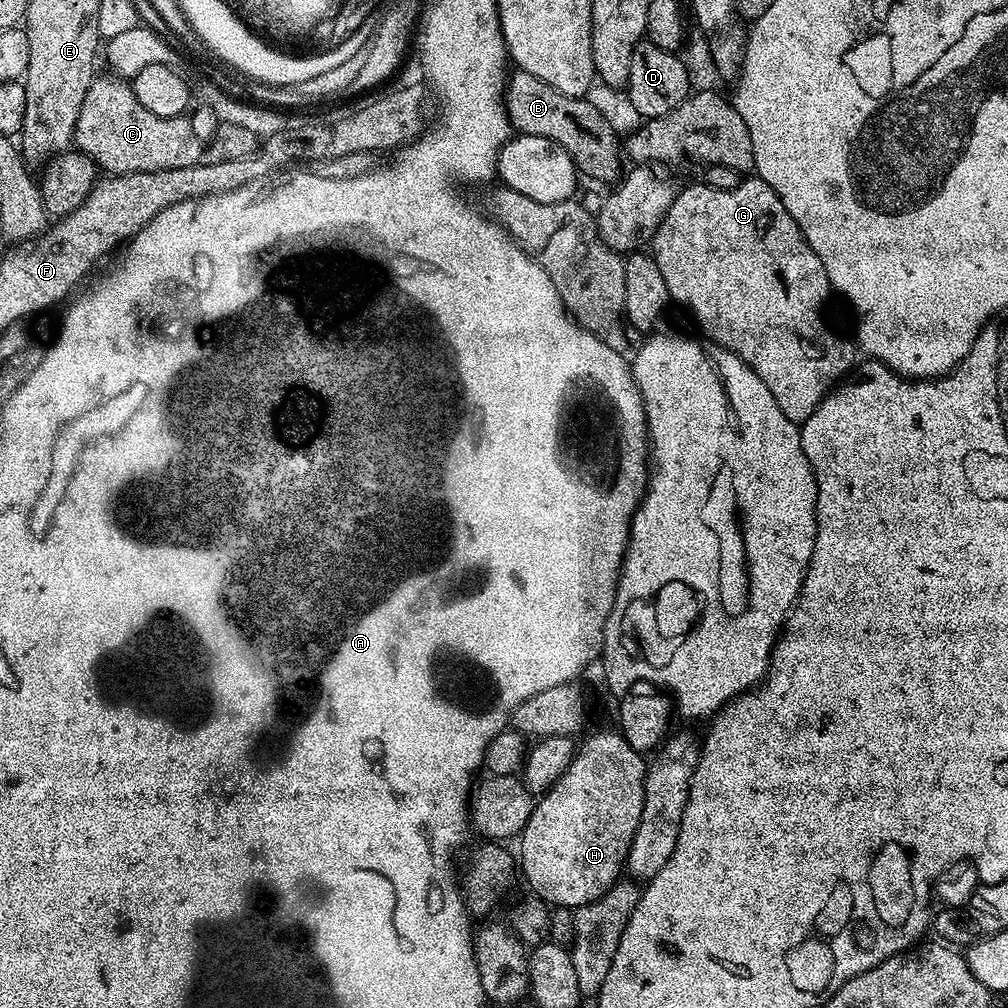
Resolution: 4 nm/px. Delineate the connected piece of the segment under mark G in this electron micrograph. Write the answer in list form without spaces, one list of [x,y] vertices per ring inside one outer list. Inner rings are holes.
[[[744,178],[741,179],[738,186],[734,186],[734,190],[718,190],[703,182],[692,184],[689,188],[681,187],[677,191],[670,210],[666,210],[658,230],[652,235],[650,255],[658,262],[658,270],[662,270],[662,279],[666,281],[669,297],[675,303],[677,300],[696,319],[697,326],[705,332],[703,335],[711,343],[722,346],[733,352],[738,358],[742,358],[742,362],[746,362],[746,366],[750,366],[750,370],[754,370],[754,374],[758,374],[758,378],[762,378],[762,382],[766,382],[766,390],[770,390],[770,394],[774,394],[774,402],[778,402],[778,410],[782,410],[782,414],[786,414],[786,418],[797,422],[810,418],[810,414],[814,414],[816,407],[824,401],[824,397],[837,387],[838,382],[843,381],[853,371],[854,365],[857,363],[858,345],[851,335],[843,336],[842,333],[832,329],[832,324],[828,321],[828,312],[824,309],[828,304],[828,295],[833,295],[834,292],[832,283],[828,281],[826,266],[822,266],[818,254],[814,254],[814,250],[810,250],[802,230],[794,222],[794,218],[790,218],[786,206],[782,206],[782,198],[778,198],[778,194],[774,194],[774,190],[770,190],[770,186],[765,180]]]

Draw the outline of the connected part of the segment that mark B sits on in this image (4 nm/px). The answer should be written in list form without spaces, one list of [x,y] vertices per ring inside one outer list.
[[[516,70],[513,73],[507,77],[504,89],[504,109],[508,111],[509,125],[525,136],[556,140],[558,146],[574,158],[576,171],[581,177],[589,176],[608,185],[619,181],[622,176],[622,140],[616,137],[611,122],[591,104],[591,99],[562,94],[529,72]]]

